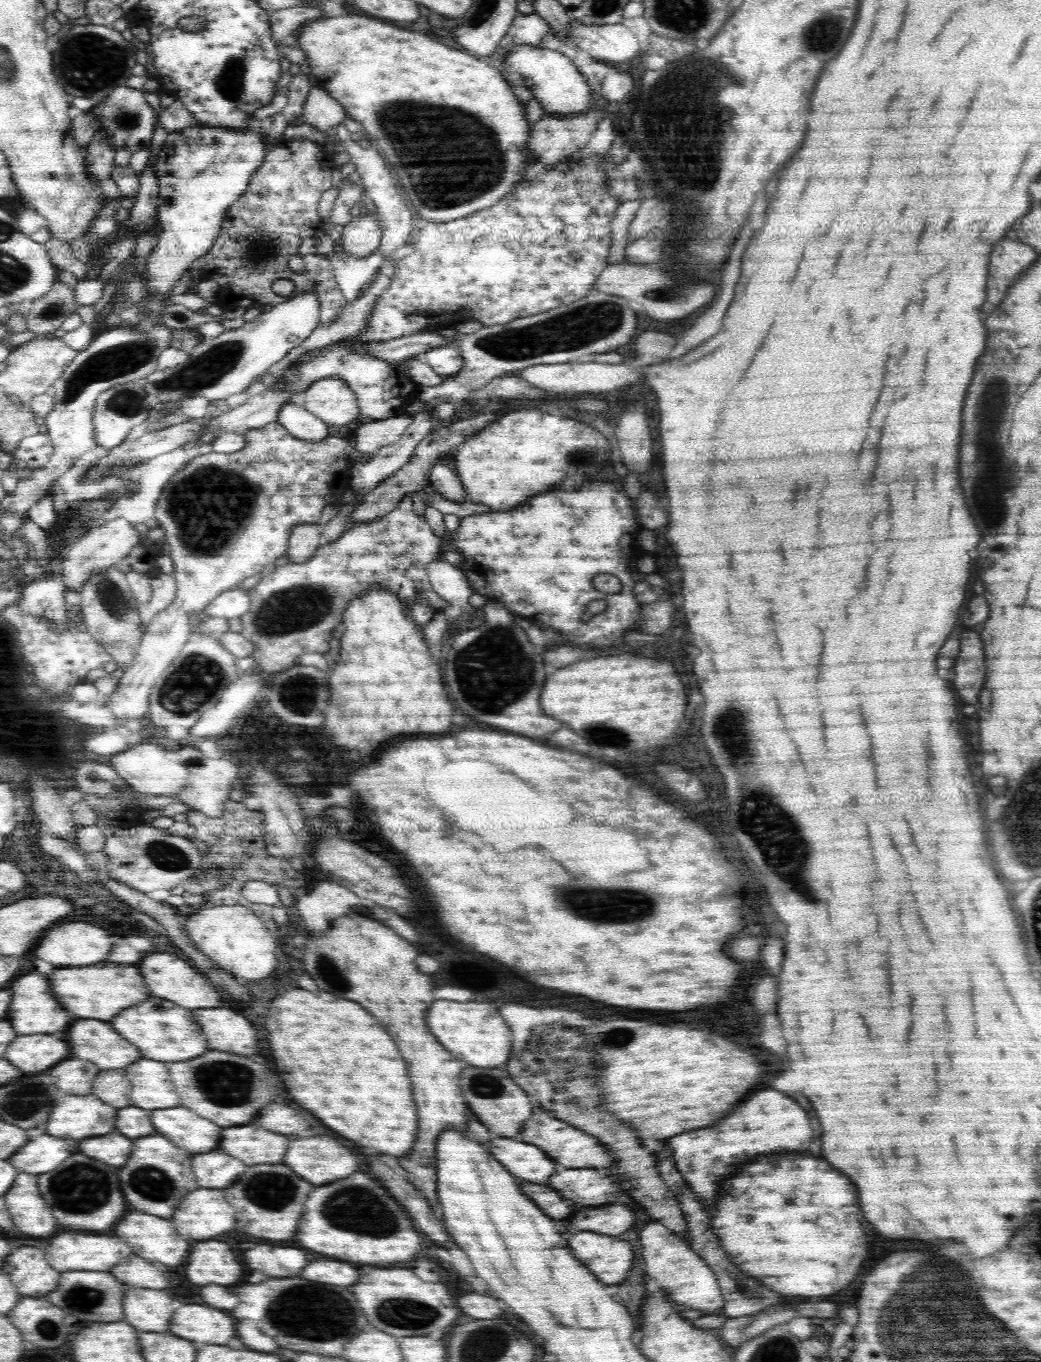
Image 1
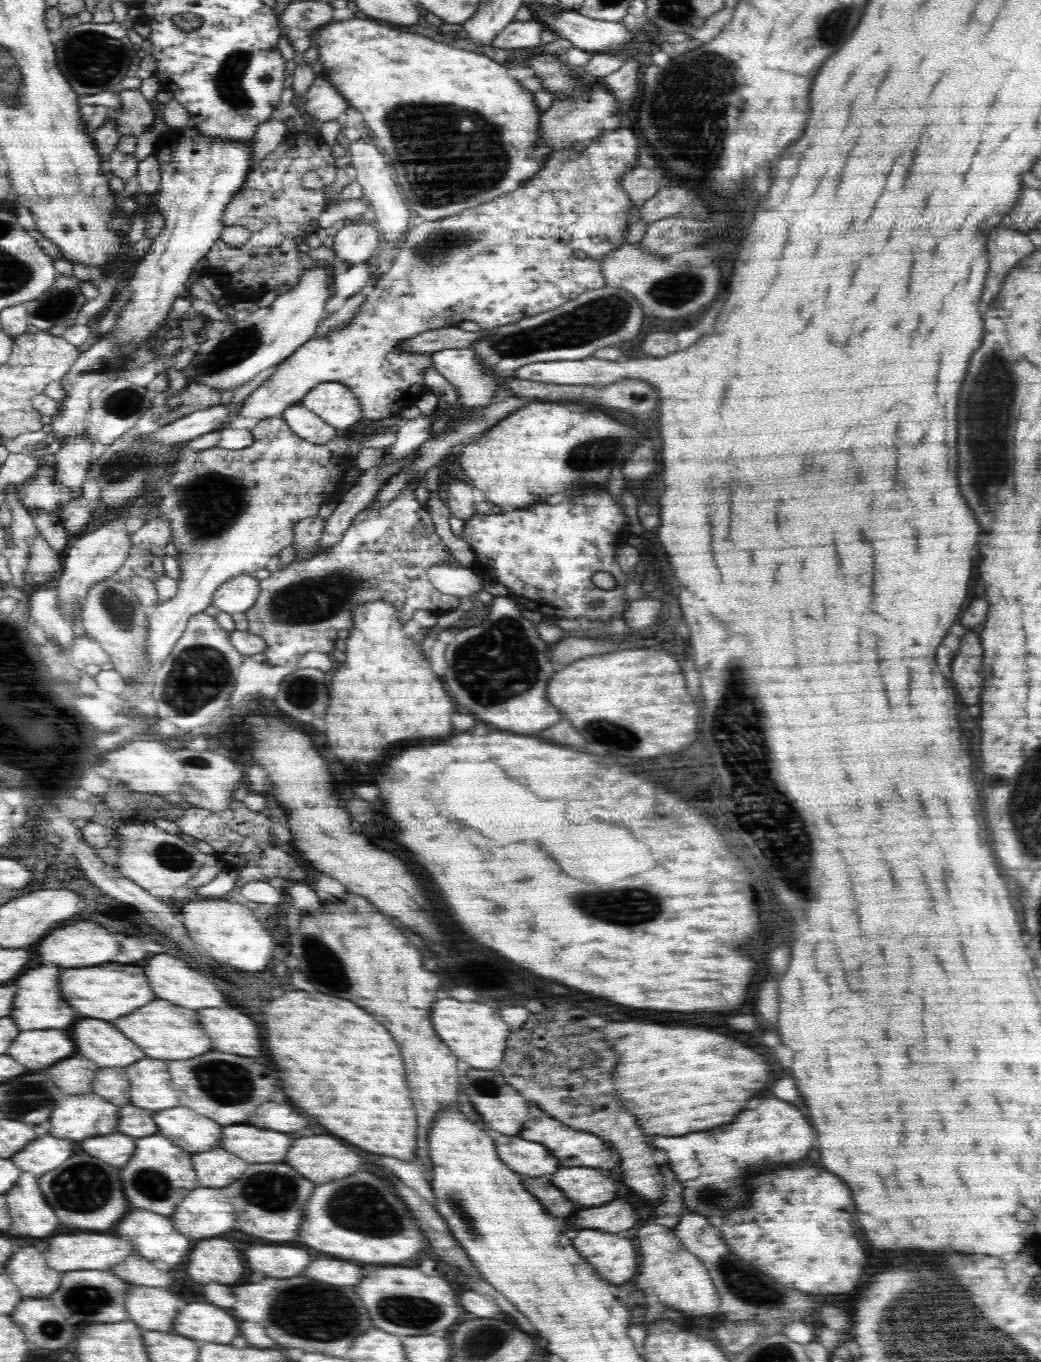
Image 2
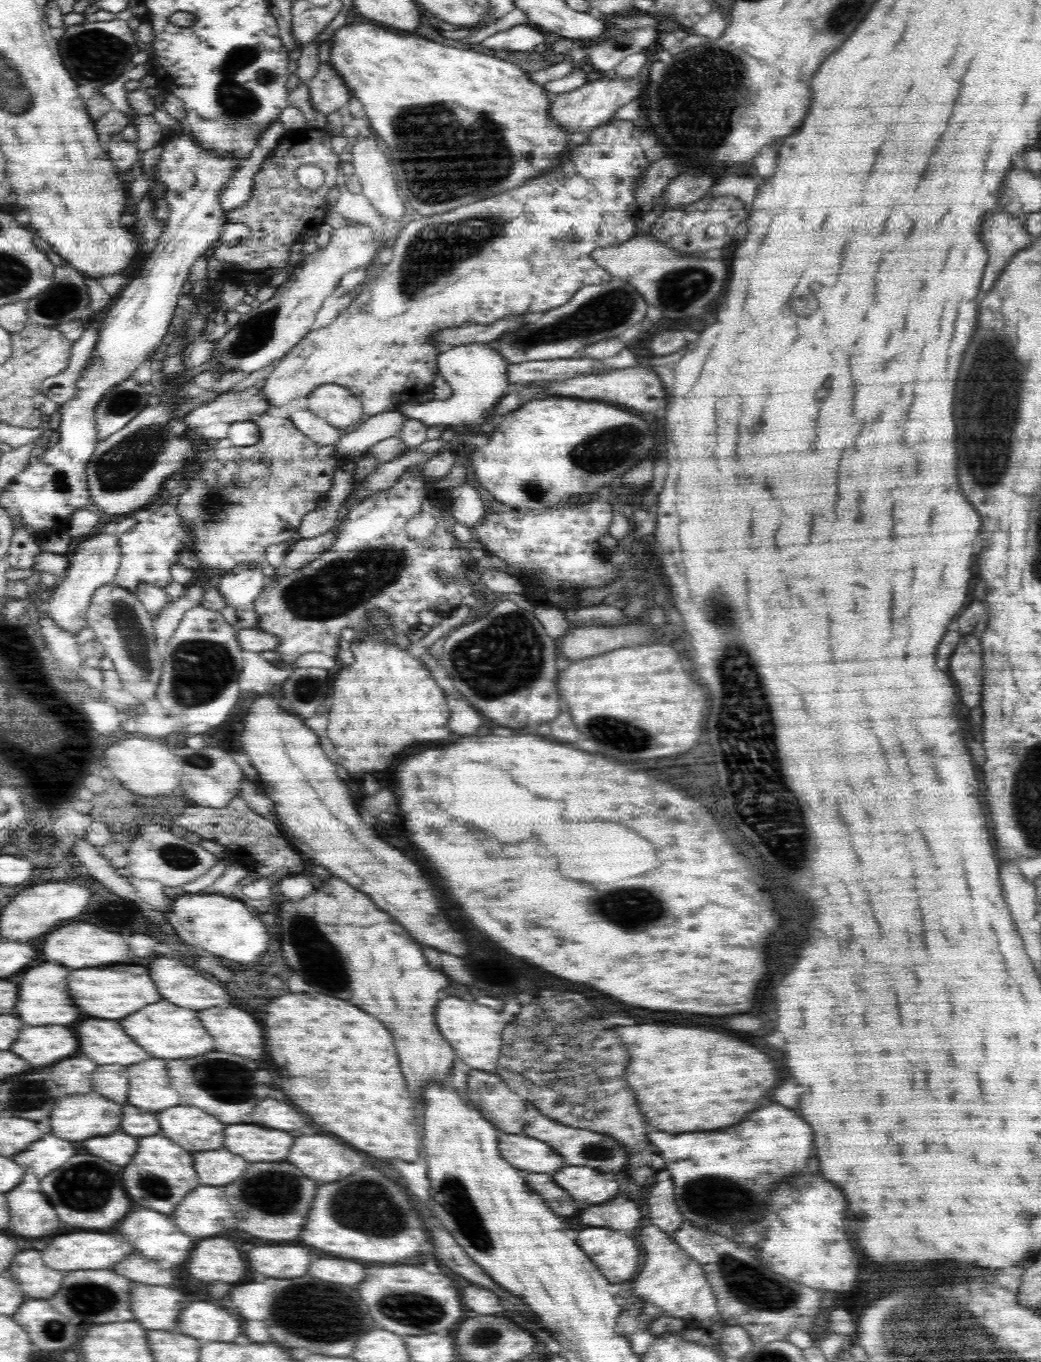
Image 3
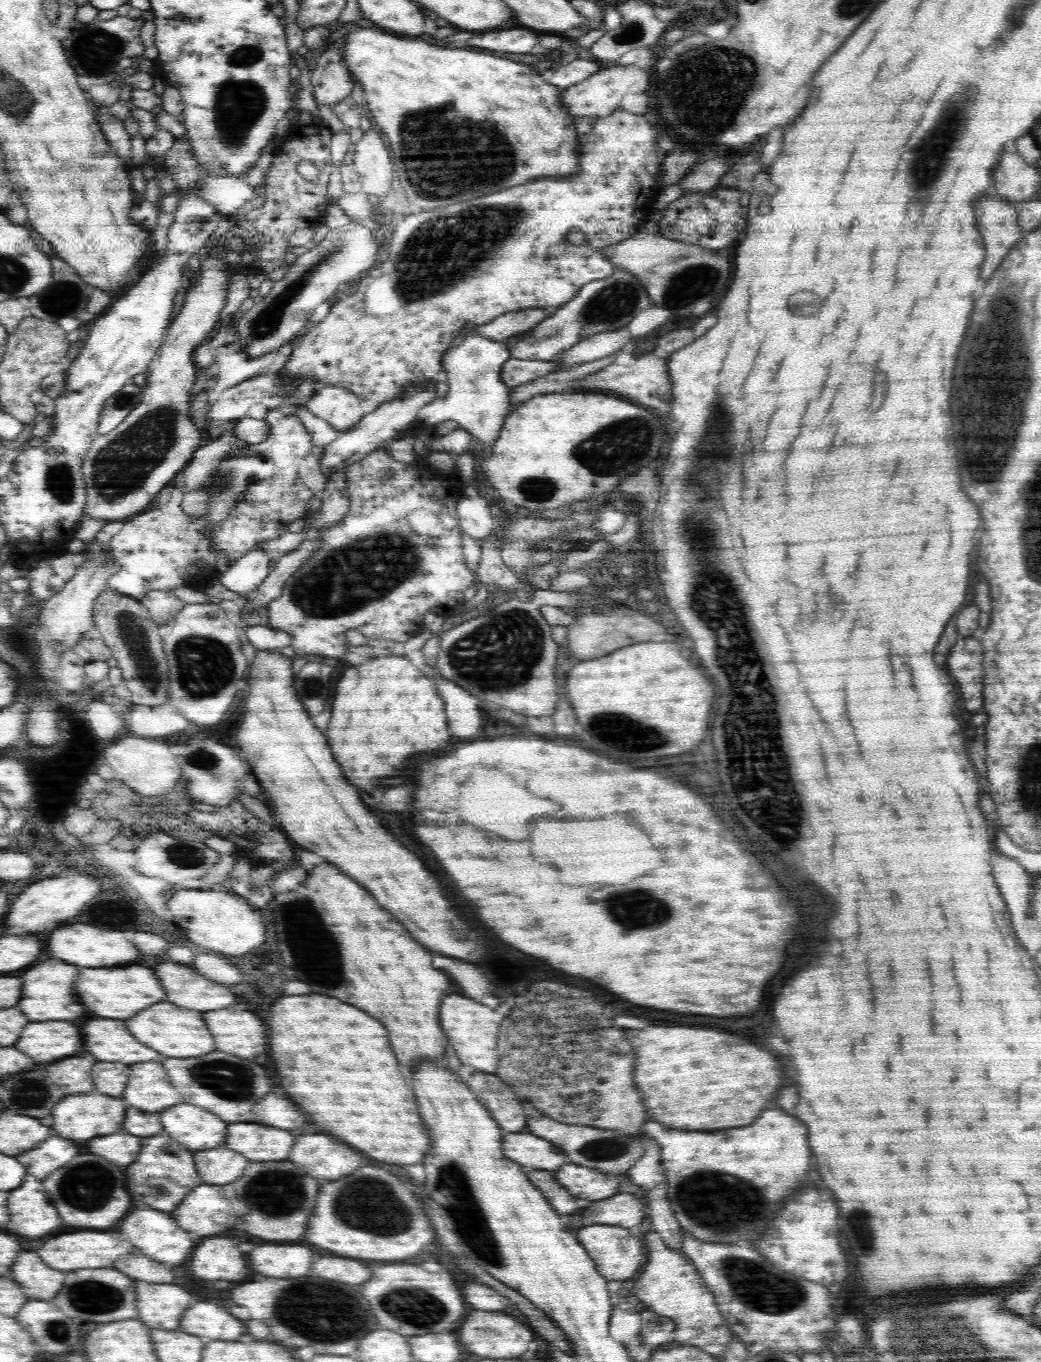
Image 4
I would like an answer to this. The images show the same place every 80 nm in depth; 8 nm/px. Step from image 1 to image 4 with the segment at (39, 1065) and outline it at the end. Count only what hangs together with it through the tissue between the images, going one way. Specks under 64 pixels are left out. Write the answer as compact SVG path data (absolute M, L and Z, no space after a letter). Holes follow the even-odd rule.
M32 1022L24 1027L14 1045L36 1062L50 1062L80 1052L82 1034L72 1022Z

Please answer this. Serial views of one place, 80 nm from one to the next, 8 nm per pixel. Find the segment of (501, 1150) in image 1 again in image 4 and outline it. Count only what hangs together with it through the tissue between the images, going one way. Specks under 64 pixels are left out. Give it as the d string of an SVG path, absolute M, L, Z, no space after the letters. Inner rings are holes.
M526 1131L522 1132L522 1134L520 1134L520 1132L516 1132L516 1134L505 1132L501 1146L504 1157L513 1162L518 1162L518 1164L524 1168L526 1168L526 1166L532 1166L532 1168L536 1168L536 1170L554 1170L554 1168L560 1168L562 1164L568 1164L568 1158L566 1158L552 1142L546 1138L532 1136L532 1134Z

